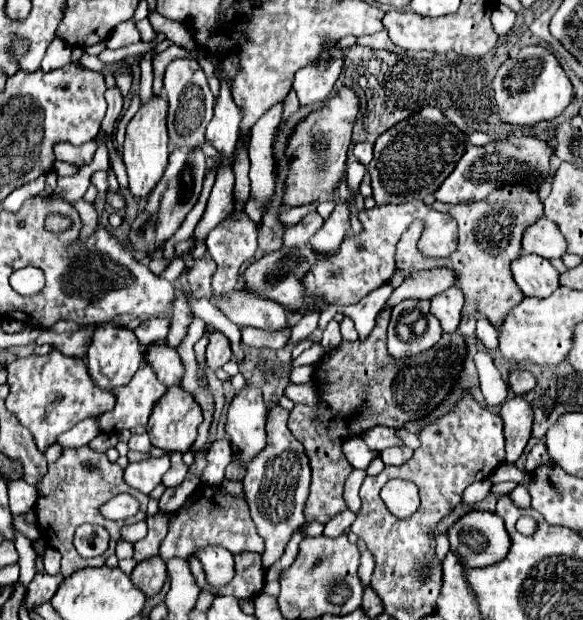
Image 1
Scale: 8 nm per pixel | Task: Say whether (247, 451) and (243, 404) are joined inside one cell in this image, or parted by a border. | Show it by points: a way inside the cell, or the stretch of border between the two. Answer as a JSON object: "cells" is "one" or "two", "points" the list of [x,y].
{"cells":"one","points":[[246,428]]}

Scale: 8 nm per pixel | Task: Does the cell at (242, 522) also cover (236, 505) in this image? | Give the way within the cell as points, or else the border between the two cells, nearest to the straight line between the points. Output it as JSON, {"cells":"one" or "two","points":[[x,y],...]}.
{"cells":"one","points":[[243,514]]}

